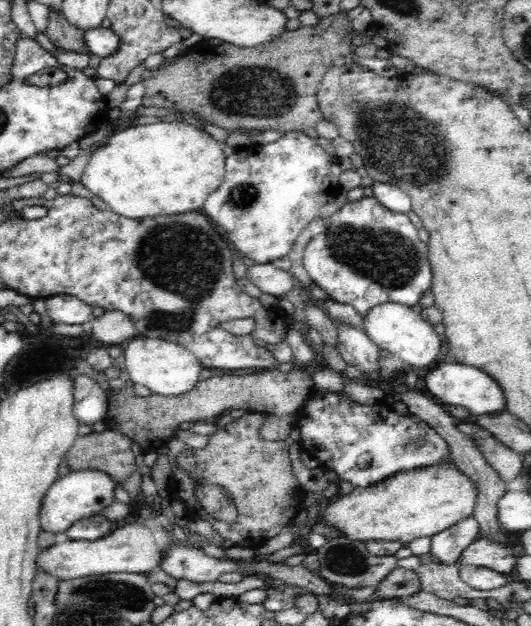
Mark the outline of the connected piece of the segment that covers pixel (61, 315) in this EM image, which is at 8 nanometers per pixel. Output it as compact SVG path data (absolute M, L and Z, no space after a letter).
M58 294L45 299L46 313L52 322L85 325L94 319L92 306L73 295Z

